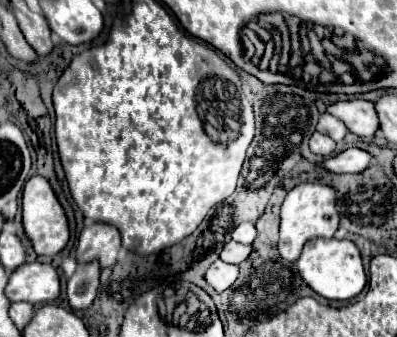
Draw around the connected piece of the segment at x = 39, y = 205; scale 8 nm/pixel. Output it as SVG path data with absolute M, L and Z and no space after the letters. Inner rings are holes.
M31 176L23 188L23 230L29 238L29 242L33 244L35 252L41 256L55 256L59 254L65 244L69 242L69 226L67 226L67 218L65 212L59 204L59 200L55 198L49 182L43 176Z

